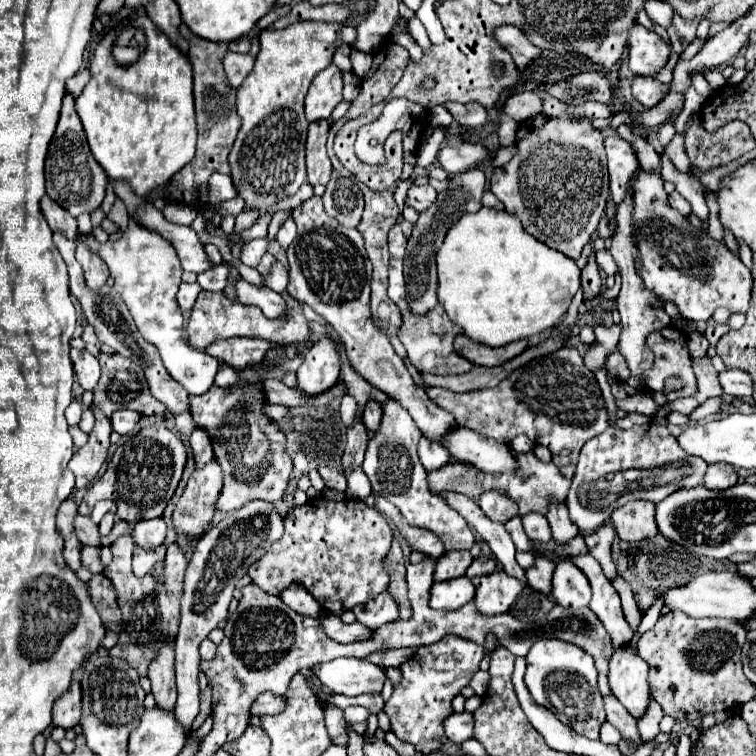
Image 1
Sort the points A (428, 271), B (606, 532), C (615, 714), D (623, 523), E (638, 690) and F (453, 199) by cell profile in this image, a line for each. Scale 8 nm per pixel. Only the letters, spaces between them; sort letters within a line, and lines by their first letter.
A F
B
C
D
E

